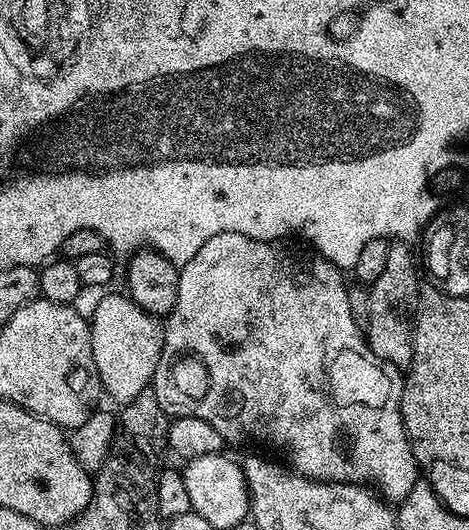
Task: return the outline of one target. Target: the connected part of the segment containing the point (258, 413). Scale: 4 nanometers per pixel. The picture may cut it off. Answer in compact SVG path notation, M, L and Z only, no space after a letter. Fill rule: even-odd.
M217 233L217 237L209 237L194 257L179 267L177 305L165 319L163 348L153 380L154 397L166 416L201 417L201 421L209 421L209 425L213 425L228 444L239 443L242 439L260 439L276 447L284 455L282 458L307 479L318 479L320 483L362 483L374 488L384 500L402 501L409 497L413 485L421 479L421 468L411 451L411 440L403 427L403 414L399 408L404 372L392 363L381 361L381 357L377 357L367 344L366 334L360 325L353 321L347 296L349 283L343 280L344 272L328 259L298 259L279 247L282 246L278 242L245 237L241 233Z

